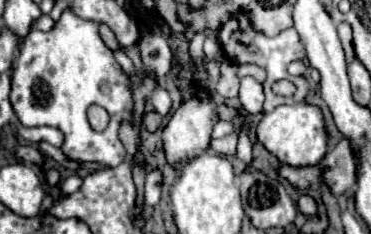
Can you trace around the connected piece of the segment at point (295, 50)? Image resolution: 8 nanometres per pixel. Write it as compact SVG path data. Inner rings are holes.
M231 18L229 22L223 24L221 28L221 46L227 54L227 58L235 64L257 64L261 68L265 68L267 72L267 80L263 82L263 88L265 88L265 106L263 106L263 112L271 112L273 108L281 106L281 104L295 104L295 102L301 102L305 100L307 92L309 92L309 84L305 82L305 78L293 78L289 76L287 72L287 66L293 62L293 60L303 60L305 58L305 52L303 52L303 44L299 44L299 36L295 32L295 28L287 28L283 30L279 36L273 36L273 38L267 38L259 32L255 32L247 22L245 18ZM279 80L289 80L295 84L295 94L293 96L277 96L271 92L271 86Z

